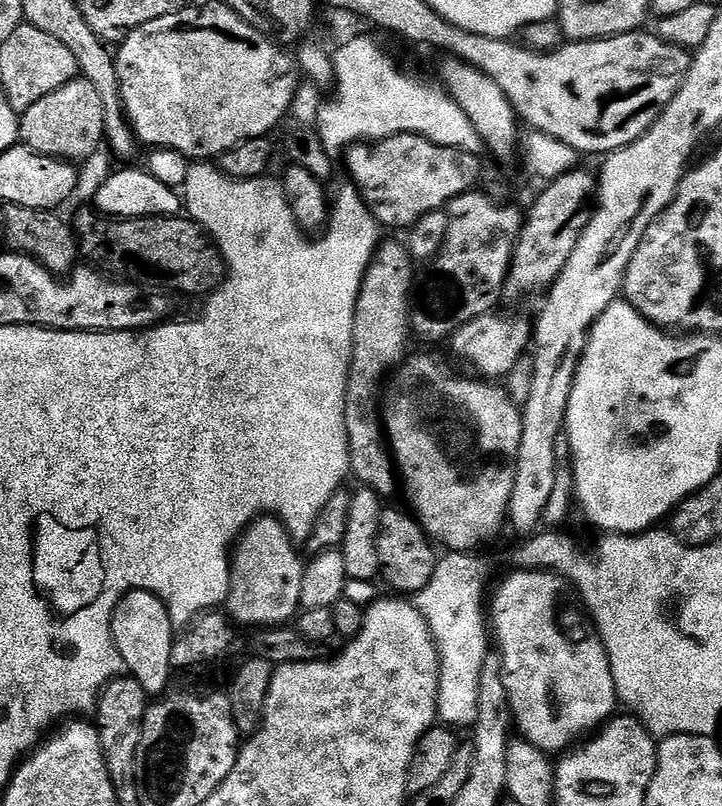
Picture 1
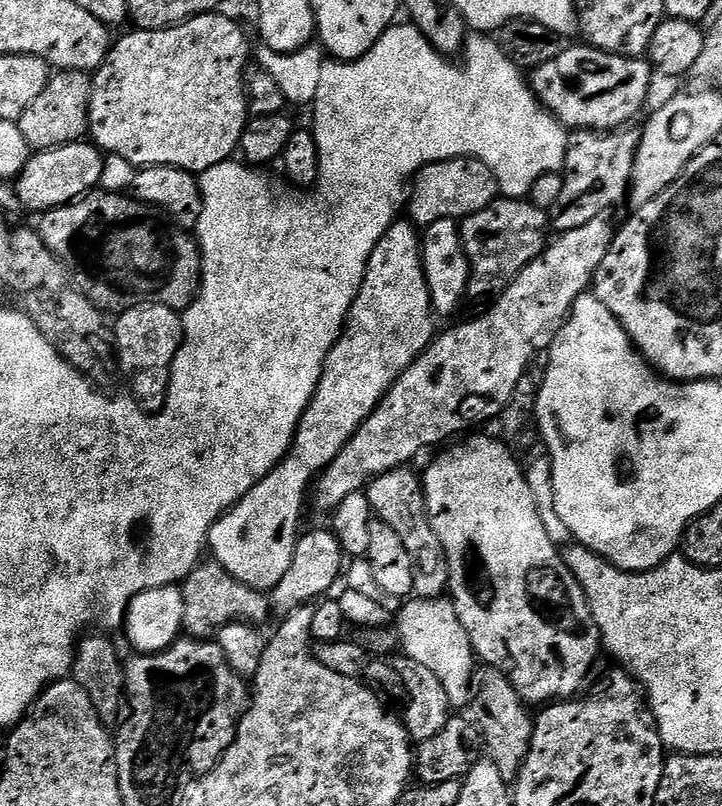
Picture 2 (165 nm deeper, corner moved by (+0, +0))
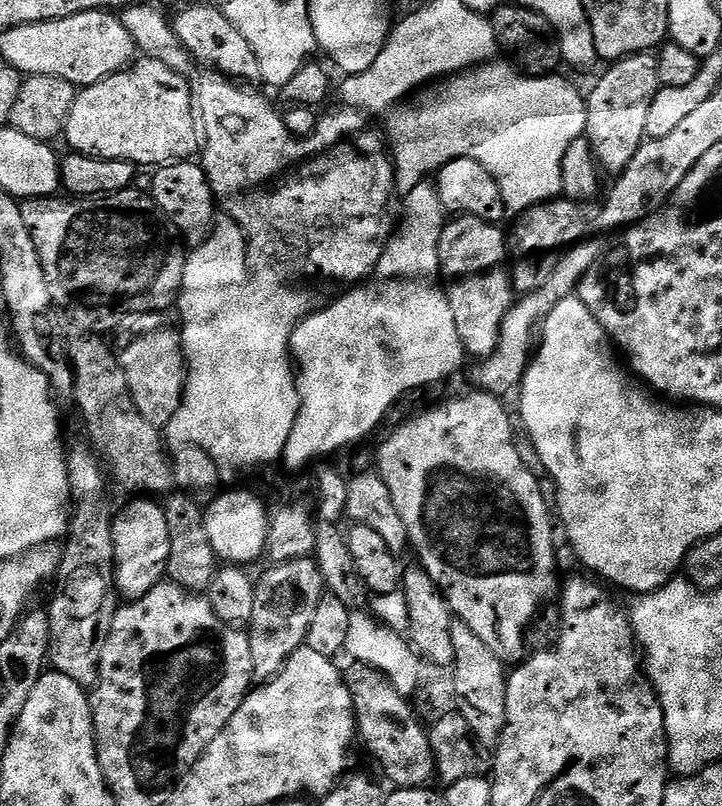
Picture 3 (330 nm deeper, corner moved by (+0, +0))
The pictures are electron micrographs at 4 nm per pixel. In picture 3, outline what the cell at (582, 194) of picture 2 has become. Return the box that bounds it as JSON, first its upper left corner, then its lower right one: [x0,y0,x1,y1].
[586,52,662,174]

